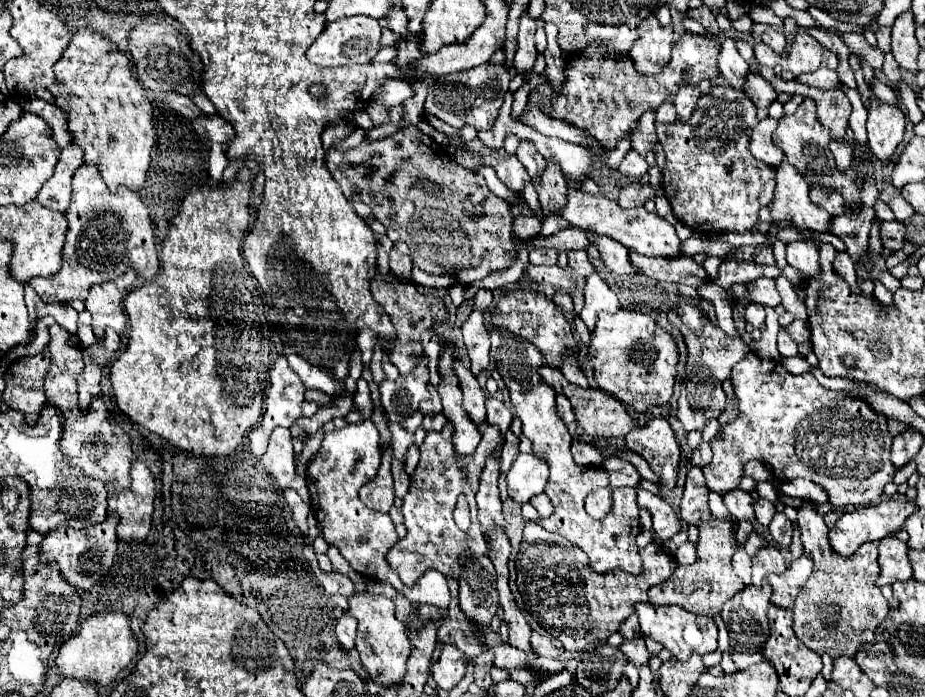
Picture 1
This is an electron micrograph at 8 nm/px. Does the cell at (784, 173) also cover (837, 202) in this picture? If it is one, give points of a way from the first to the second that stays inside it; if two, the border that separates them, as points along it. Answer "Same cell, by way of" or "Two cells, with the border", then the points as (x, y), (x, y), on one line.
Two cells, with the border (811, 188), (811, 202), (814, 203), (815, 206), (822, 207), (822, 209), (826, 210), (832, 217)

